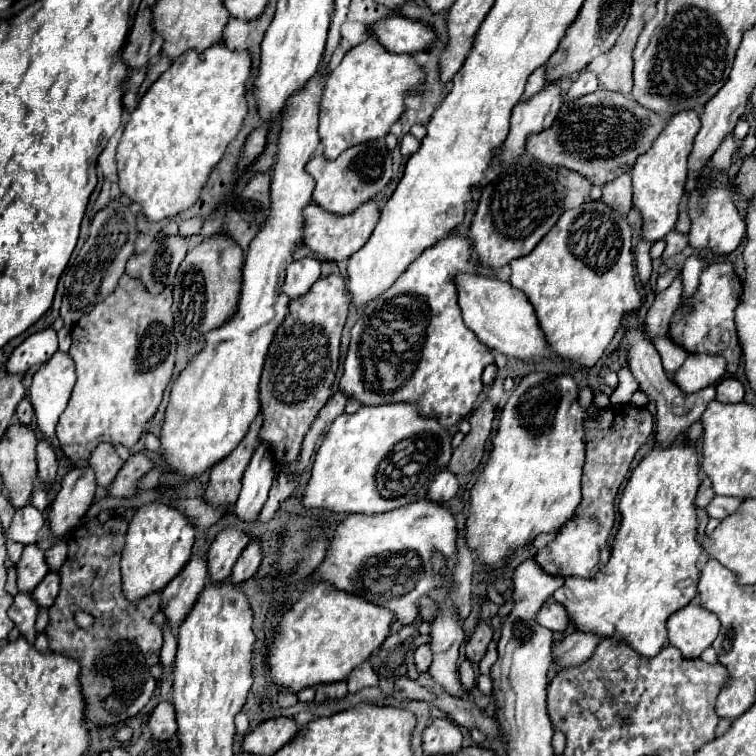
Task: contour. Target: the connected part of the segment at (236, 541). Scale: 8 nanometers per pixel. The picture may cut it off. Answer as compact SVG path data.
M227 528L211 544L211 552L207 552L207 572L209 582L221 584L227 582L231 568L235 566L239 554L249 544L247 534L241 528Z

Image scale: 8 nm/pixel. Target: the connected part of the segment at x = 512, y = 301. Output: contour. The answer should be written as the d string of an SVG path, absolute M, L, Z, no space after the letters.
M459 272L455 274L455 286L459 294L459 306L467 328L475 332L475 336L487 344L487 348L501 352L505 356L515 356L521 360L541 360L549 350L545 336L537 324L535 312L527 296L507 282L485 276L481 272Z

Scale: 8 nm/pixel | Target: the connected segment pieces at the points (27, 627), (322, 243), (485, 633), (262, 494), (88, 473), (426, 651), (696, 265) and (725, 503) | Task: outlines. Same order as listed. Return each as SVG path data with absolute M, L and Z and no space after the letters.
M17 594L15 602L9 610L9 618L15 622L17 630L21 632L21 636L33 644L35 642L35 620L37 620L37 612L39 606L35 604L35 600L31 598L31 594Z
M371 200L359 206L355 214L349 214L347 218L335 218L335 216L329 216L325 210L319 210L319 206L309 204L303 210L303 216L305 216L303 240L311 248L315 258L323 264L323 262L341 262L351 258L351 254L357 252L369 240L375 224L379 222L379 208L377 208L377 202Z
M483 622L477 624L473 636L471 636L469 642L467 642L467 652L465 652L467 658L469 658L471 662L479 662L479 660L483 658L485 650L487 650L491 638L493 638L493 630L491 630L487 624L483 624Z
M259 444L259 448L255 450L245 474L243 474L243 488L239 494L239 500L233 506L233 514L241 520L241 522L253 522L257 520L271 482L275 476L275 462L271 462L271 452L267 444Z
M89 466L73 468L71 472L65 474L61 490L51 502L47 516L47 524L53 536L63 536L67 530L81 522L81 518L93 504L95 488L97 488L95 476Z
M423 644L415 650L415 668L417 668L417 672L423 674L423 672L427 672L429 664L431 664L431 648L427 644Z
M689 258L683 266L683 272L681 272L681 280L683 280L683 296L689 298L691 292L695 292L697 284L699 284L699 274L703 272L705 268L705 262L699 260L699 258Z
M715 496L715 498L709 502L709 506L705 508L705 512L707 512L707 516L709 516L709 518L723 520L723 518L727 518L729 514L733 514L733 512L739 508L739 504L741 504L741 502L743 502L741 498Z

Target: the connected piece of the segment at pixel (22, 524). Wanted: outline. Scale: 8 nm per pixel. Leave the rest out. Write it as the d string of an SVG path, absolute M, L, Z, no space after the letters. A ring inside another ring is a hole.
M27 504L27 506L15 510L15 514L11 518L11 524L5 530L5 534L7 534L9 540L19 542L19 544L25 544L25 546L35 544L37 534L43 528L43 524L45 524L43 514L35 506Z

